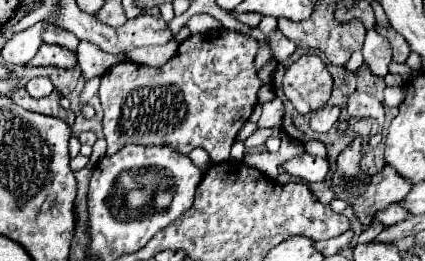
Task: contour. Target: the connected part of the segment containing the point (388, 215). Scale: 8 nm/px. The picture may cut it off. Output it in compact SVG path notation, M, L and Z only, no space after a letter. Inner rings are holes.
M393 204L391 208L375 214L375 218L379 218L385 226L391 226L391 224L395 224L399 220L405 220L407 216L409 216L409 212L403 212L403 208L399 208L399 204Z

